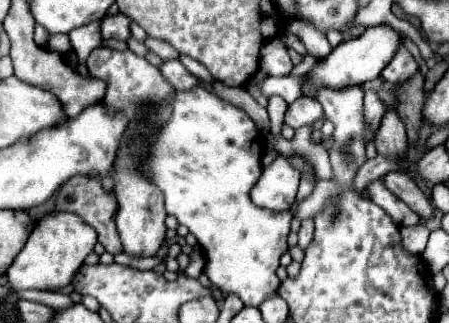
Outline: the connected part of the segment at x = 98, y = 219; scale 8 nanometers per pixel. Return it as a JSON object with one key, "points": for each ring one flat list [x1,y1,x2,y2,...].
{"points":[[72,177,68,183,62,185,58,197,56,197,56,205,54,211,68,211,68,213,76,213,80,215,88,225,92,225,98,233,98,241,104,245,104,249,112,255,122,253,122,245,120,245,120,237,114,225,114,215,118,211,118,201,114,191,106,191,100,183,100,179,94,177]]}

